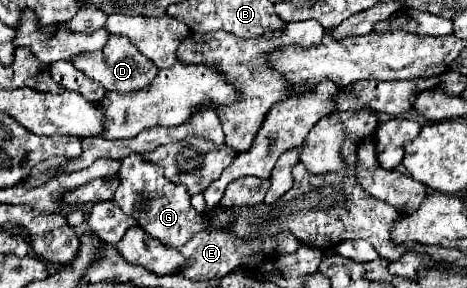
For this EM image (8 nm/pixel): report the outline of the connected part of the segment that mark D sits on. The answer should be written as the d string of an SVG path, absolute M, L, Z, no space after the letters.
M111 36L101 52L93 52L85 58L73 60L75 68L85 72L87 78L99 82L105 92L137 92L141 88L147 88L157 78L157 66L145 58L125 36Z

